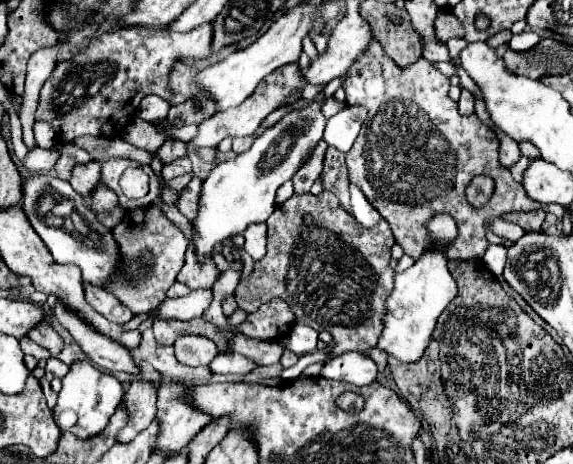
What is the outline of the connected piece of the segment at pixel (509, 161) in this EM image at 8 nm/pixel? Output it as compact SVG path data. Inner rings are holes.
M495 130L495 134L497 136L501 136L501 144L499 144L499 160L501 160L501 164L503 166L507 166L507 168L511 168L511 166L515 166L517 164L517 160L521 158L521 152L519 152L519 146L517 144L513 144L511 142L511 138L507 138L505 134L501 134L501 130L497 132Z

